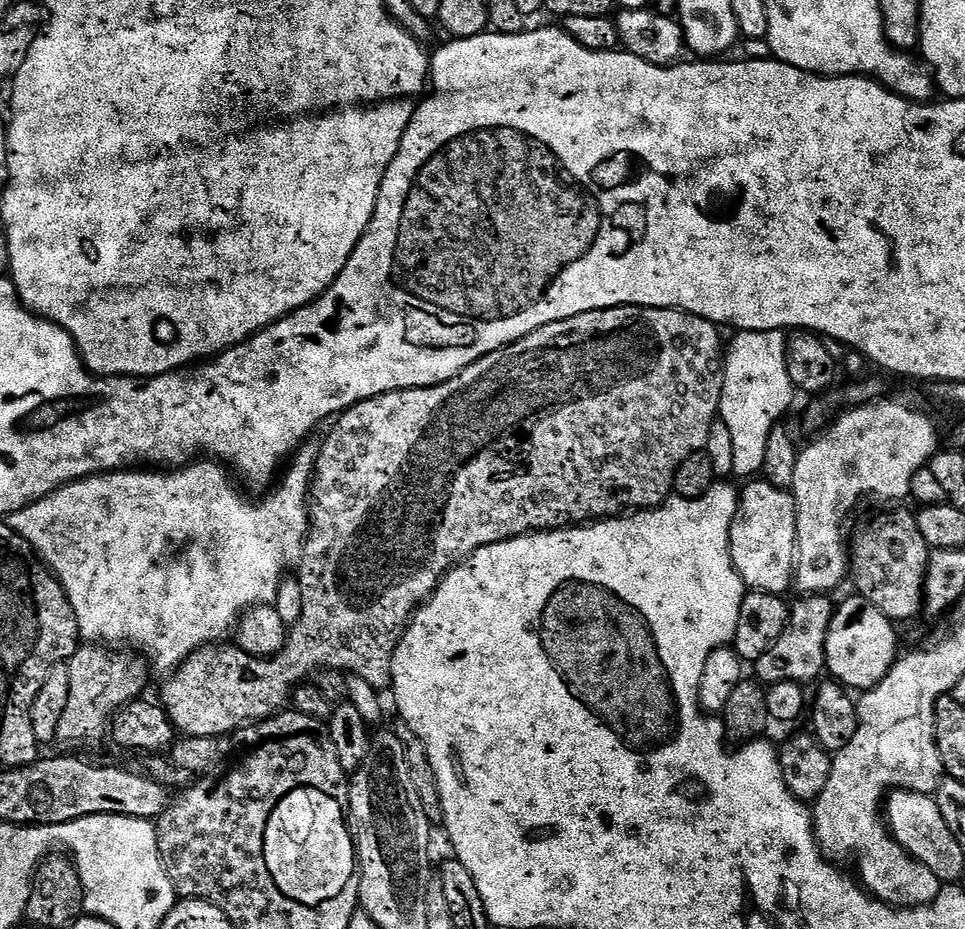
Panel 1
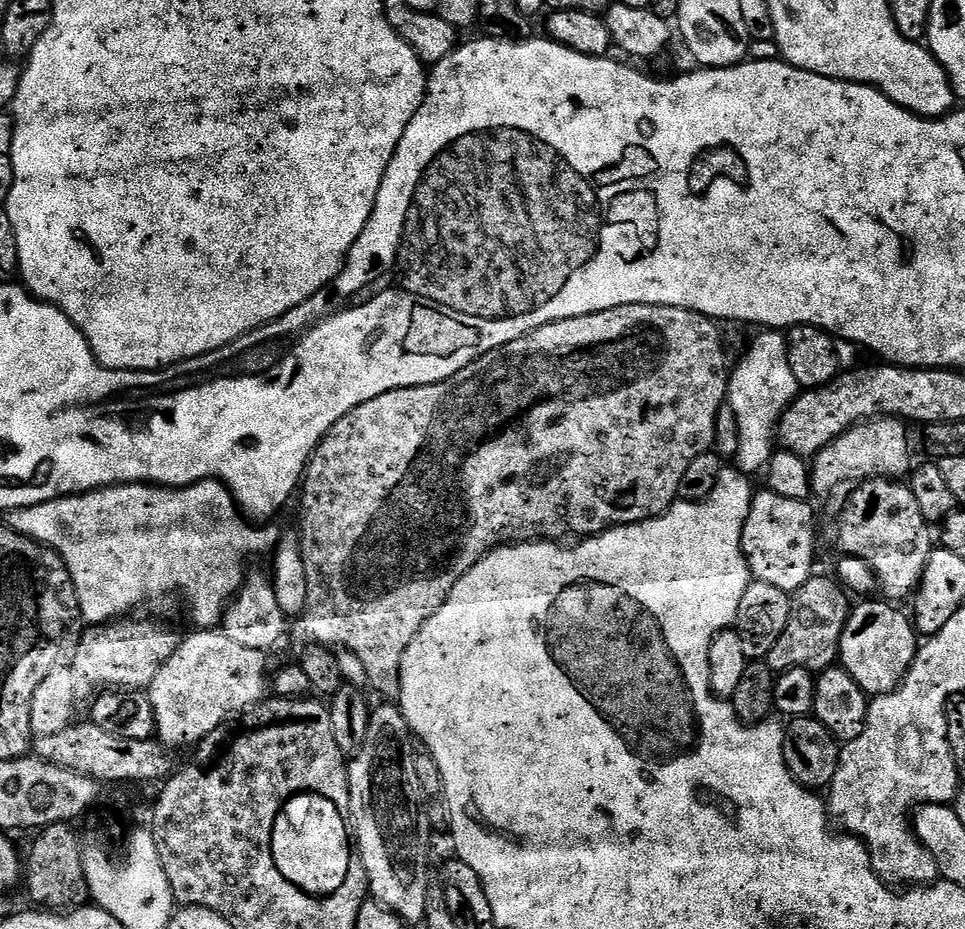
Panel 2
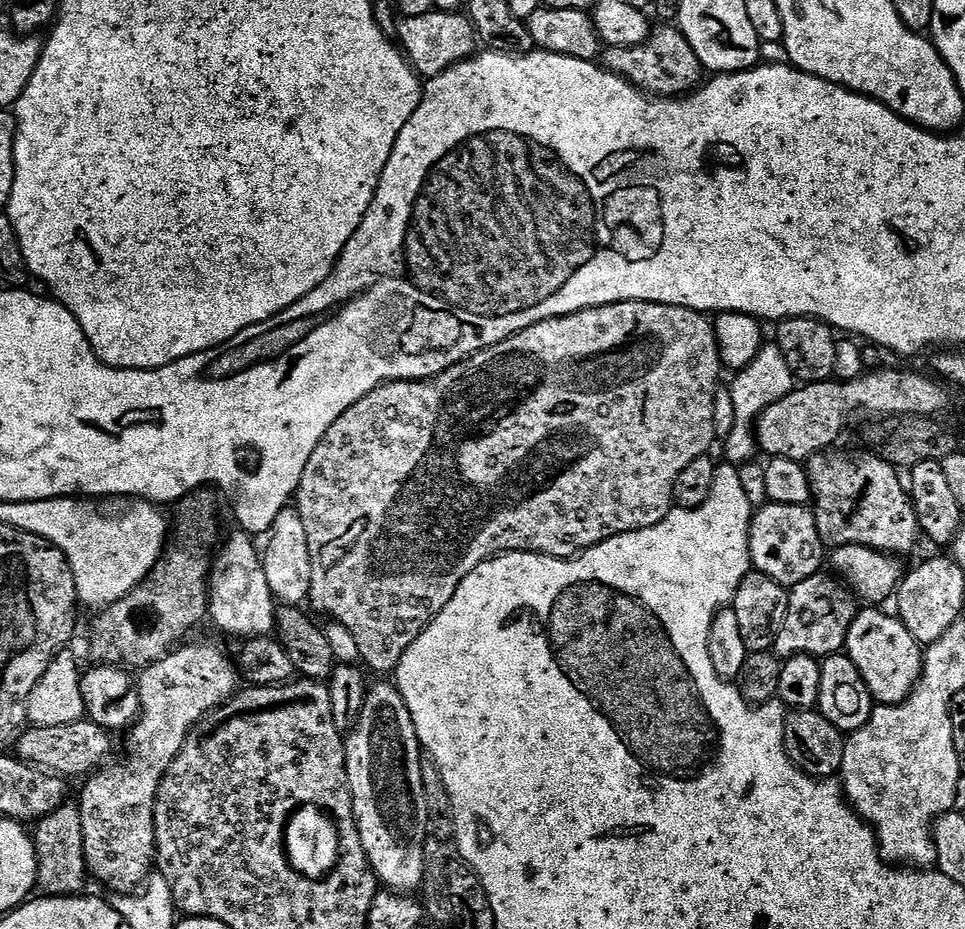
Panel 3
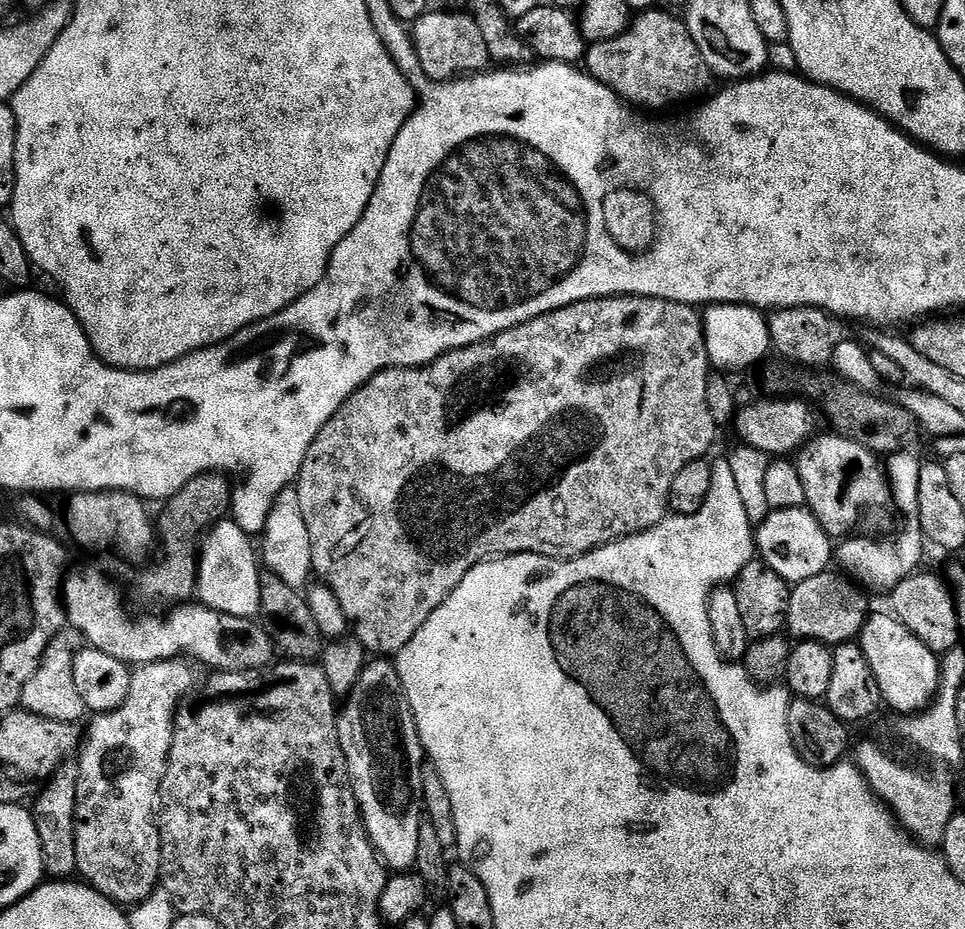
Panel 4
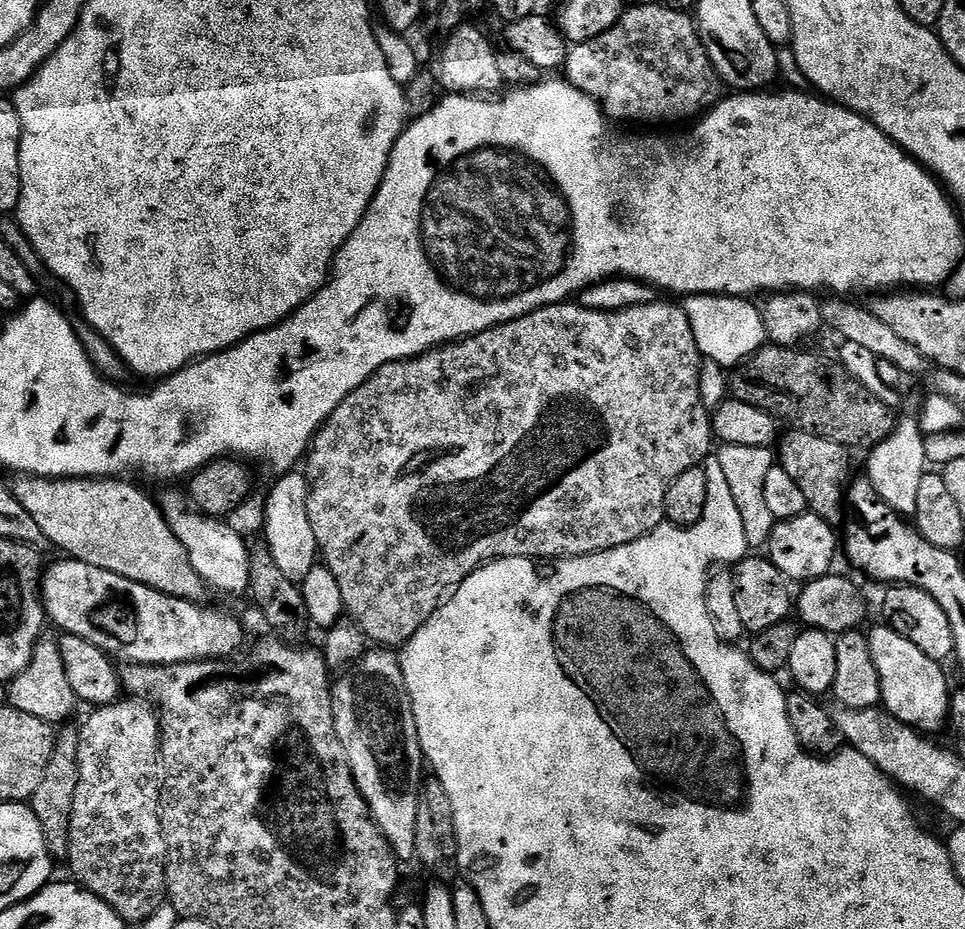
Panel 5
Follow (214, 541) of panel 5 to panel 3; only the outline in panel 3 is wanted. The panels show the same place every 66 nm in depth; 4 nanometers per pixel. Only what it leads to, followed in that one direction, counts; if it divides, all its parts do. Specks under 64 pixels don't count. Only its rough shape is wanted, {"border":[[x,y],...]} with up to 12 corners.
{"border":[[235,534],[210,568],[208,616],[264,638],[277,601],[257,541]]}

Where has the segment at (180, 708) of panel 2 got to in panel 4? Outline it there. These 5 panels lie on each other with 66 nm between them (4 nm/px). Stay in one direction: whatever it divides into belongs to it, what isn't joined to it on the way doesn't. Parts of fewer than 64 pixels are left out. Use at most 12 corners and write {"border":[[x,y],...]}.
{"border":[[180,658],[139,665],[78,752],[76,871],[121,906],[160,884]]}

